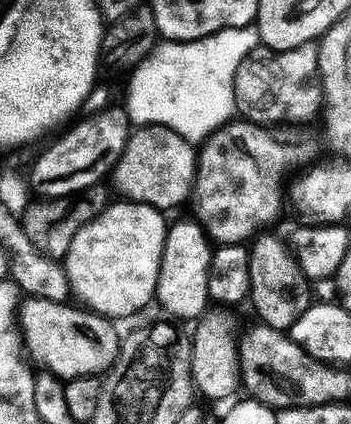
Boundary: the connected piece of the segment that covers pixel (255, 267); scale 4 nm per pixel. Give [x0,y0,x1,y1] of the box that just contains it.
[248,231,311,331]

